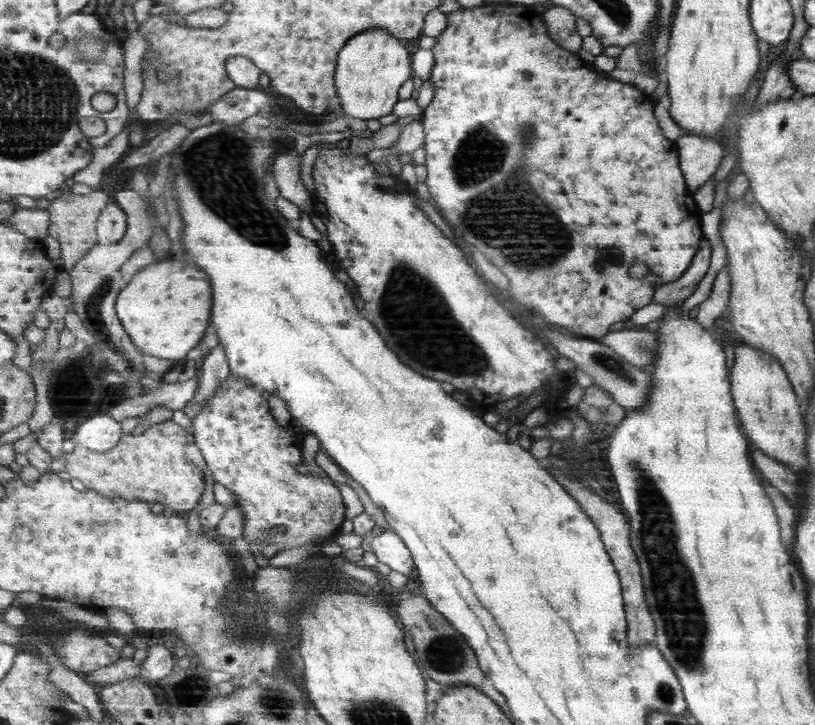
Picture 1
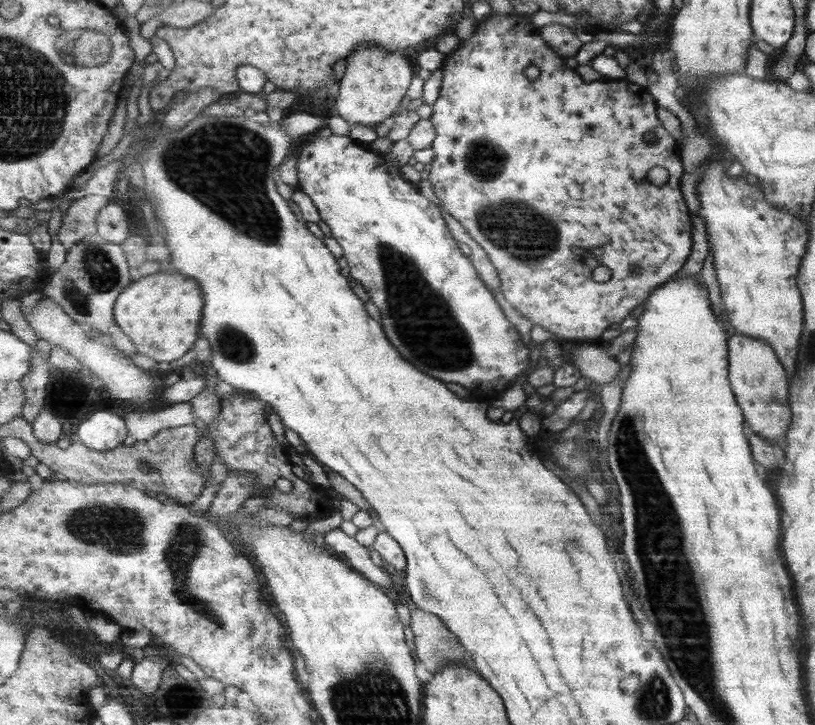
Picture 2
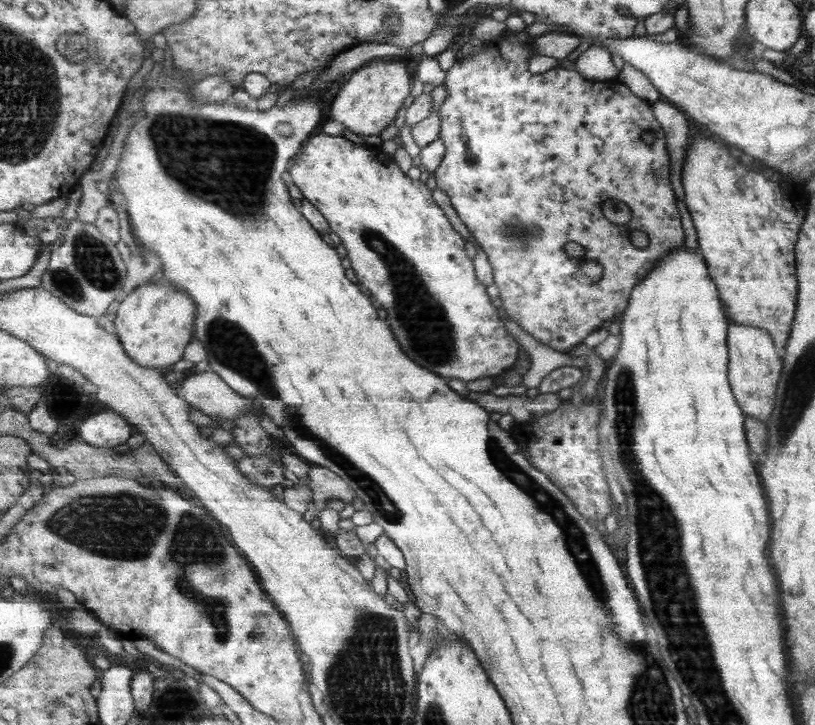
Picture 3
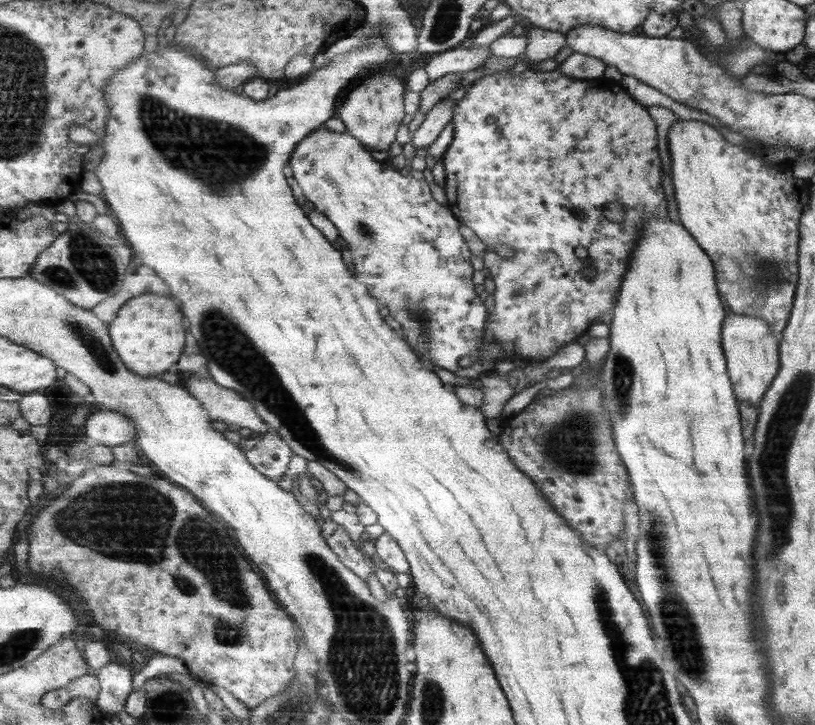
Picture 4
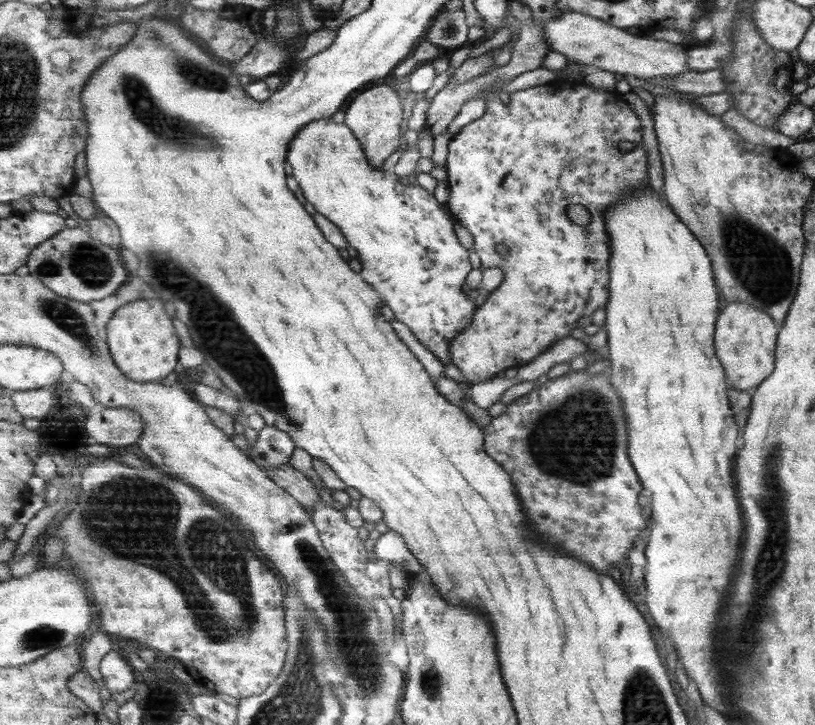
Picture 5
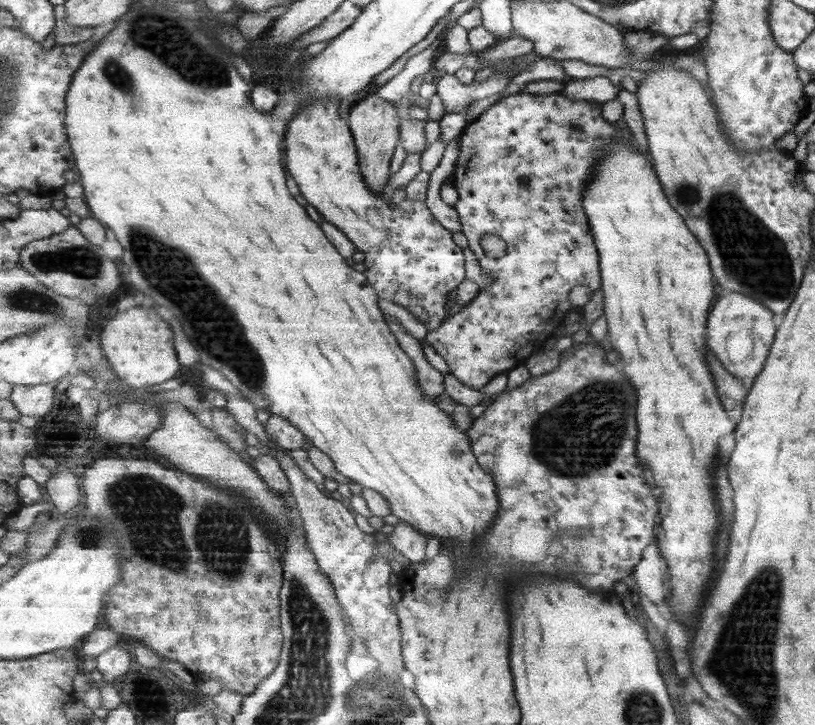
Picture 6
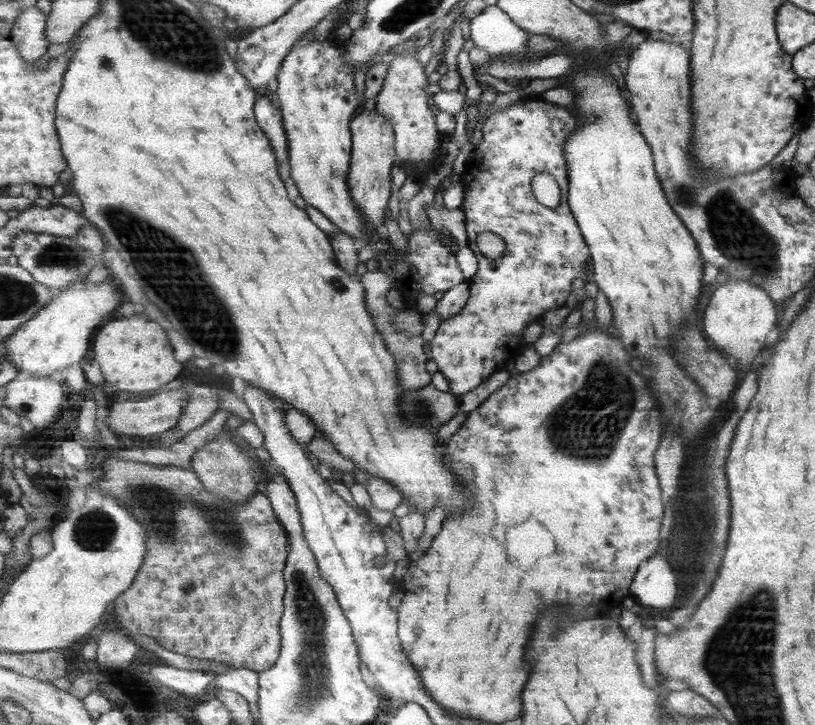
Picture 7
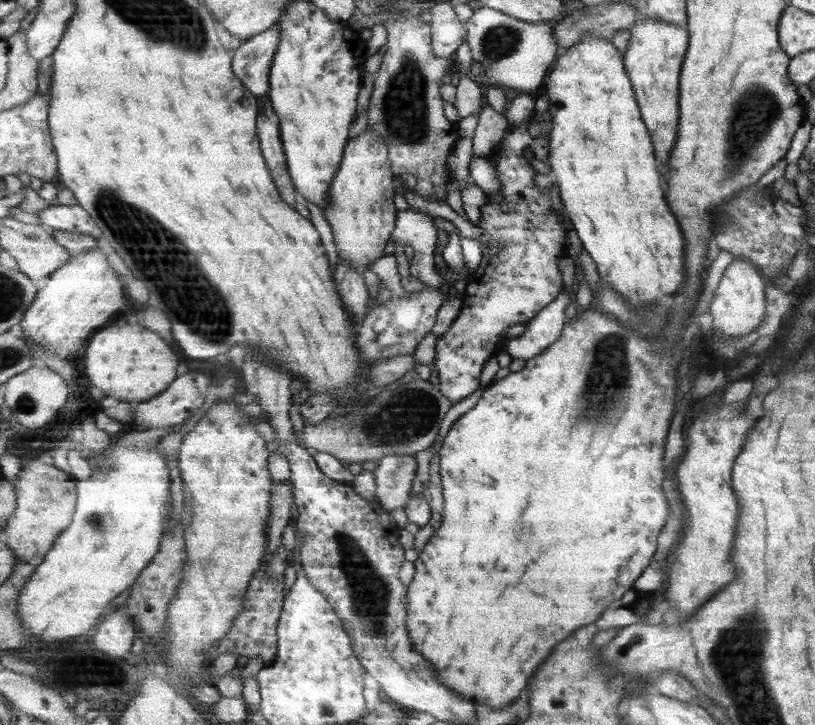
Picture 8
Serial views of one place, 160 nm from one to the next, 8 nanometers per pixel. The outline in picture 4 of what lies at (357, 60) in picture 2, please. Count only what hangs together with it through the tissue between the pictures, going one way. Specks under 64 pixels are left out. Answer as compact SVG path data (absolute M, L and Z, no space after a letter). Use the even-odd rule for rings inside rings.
M377 71L355 84L338 110L346 132L360 139L369 150L385 152L397 140L397 130L406 114L407 83L395 72Z

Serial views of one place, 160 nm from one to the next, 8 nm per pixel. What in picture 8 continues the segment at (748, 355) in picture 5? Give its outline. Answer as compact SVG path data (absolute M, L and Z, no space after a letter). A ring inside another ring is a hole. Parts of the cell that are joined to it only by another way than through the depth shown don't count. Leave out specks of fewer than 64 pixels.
M733 259L725 267L708 304L712 316L712 331L716 330L725 338L731 338L743 336L755 330L764 314L764 281L763 276L751 262Z

